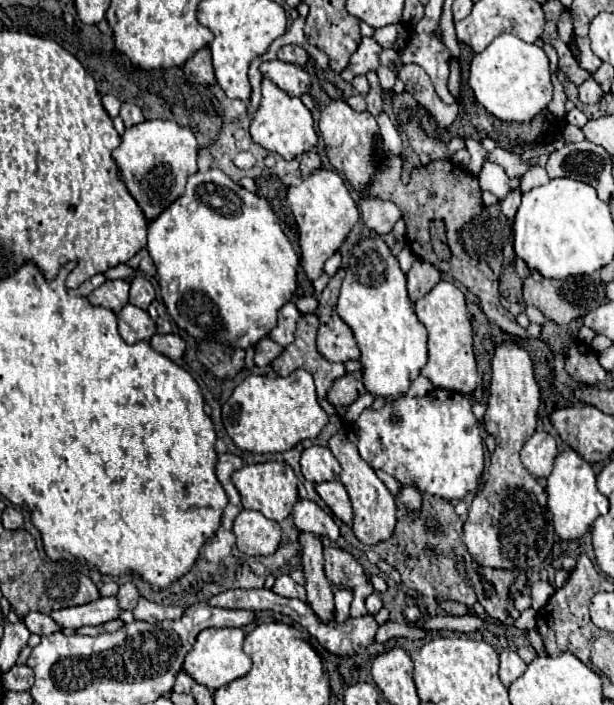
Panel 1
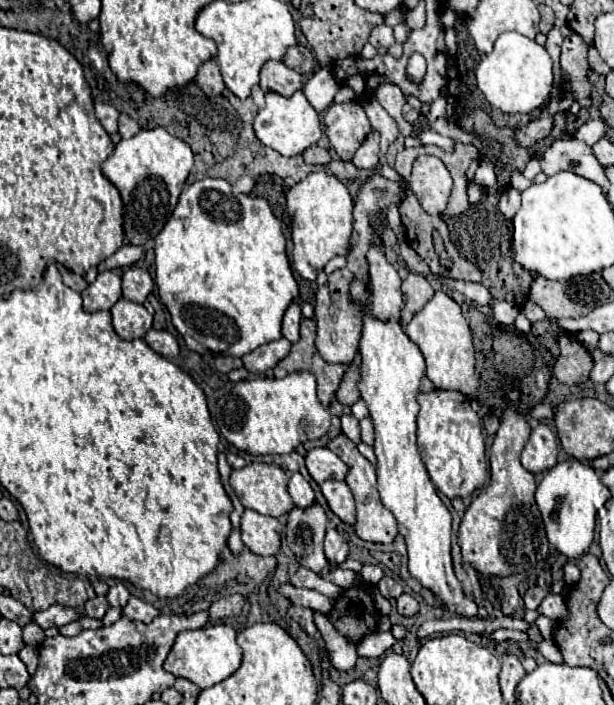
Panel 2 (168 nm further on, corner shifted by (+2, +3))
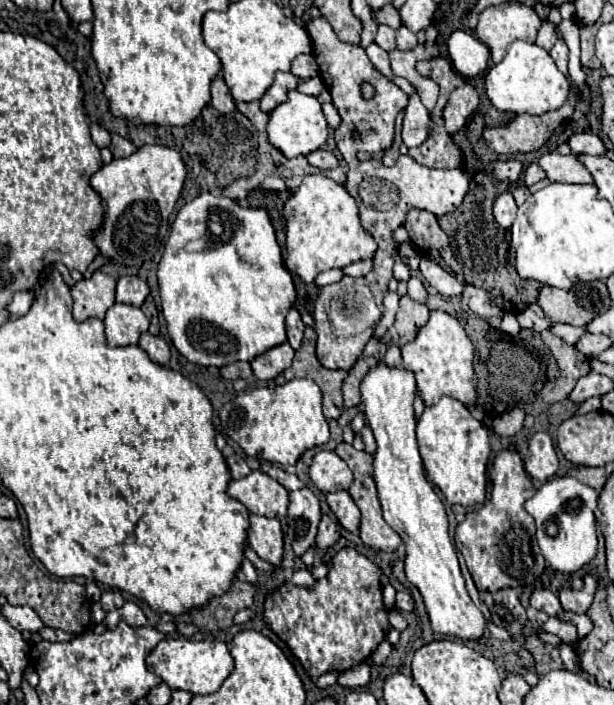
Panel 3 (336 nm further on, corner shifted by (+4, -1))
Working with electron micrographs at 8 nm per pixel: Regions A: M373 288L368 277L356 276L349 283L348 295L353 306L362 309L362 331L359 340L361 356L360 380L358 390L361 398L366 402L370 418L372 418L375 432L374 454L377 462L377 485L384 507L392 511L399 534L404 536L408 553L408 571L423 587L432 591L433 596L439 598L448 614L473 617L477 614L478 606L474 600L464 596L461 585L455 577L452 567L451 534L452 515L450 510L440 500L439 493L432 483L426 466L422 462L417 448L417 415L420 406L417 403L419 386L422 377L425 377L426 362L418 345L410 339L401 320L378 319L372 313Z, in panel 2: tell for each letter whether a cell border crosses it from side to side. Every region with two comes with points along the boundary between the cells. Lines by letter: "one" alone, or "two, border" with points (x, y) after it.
A: one

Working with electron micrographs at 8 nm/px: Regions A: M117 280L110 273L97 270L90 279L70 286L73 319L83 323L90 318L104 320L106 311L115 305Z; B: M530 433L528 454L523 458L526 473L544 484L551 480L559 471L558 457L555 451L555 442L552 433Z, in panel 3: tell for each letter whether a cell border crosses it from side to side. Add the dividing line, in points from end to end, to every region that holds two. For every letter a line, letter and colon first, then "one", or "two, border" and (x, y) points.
A: one
B: one

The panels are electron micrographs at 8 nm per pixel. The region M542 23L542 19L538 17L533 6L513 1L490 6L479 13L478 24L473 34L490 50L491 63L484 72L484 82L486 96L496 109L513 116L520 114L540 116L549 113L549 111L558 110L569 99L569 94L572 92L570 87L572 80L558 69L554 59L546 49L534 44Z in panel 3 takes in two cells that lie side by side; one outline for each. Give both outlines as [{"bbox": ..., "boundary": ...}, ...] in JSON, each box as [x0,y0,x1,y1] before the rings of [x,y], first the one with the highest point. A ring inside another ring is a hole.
[{"bbox":[473,1,543,63],"boundary":[[[505,1],[479,13],[473,34],[490,50],[491,63],[502,61],[513,41],[534,44],[543,21],[533,6]]]},{"bbox":[484,40,572,116],"boundary":[[[522,40],[513,41],[502,61],[490,63],[484,72],[486,96],[496,109],[513,116],[540,116],[558,110],[569,99],[572,80],[554,62],[546,49]]]}]

